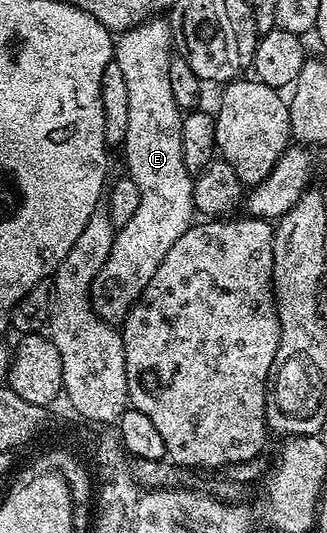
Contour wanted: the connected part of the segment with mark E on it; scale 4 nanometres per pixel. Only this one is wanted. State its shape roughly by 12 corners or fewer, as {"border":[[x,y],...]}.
{"border":[[164,17],[123,32],[138,209],[92,278],[123,324],[193,222]]}

